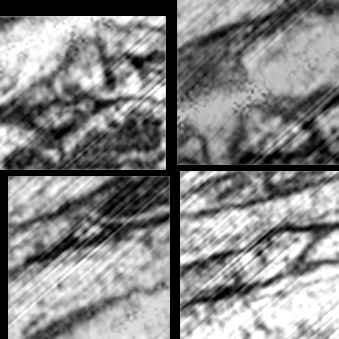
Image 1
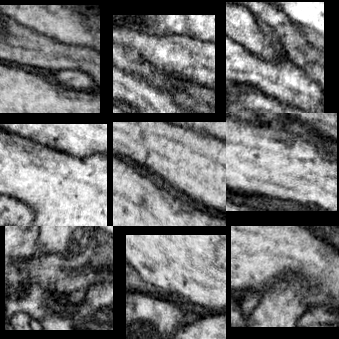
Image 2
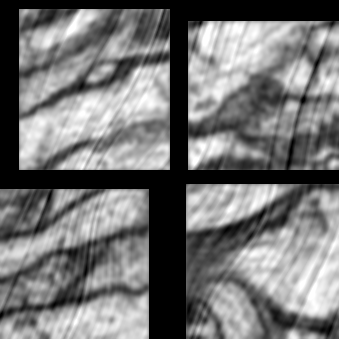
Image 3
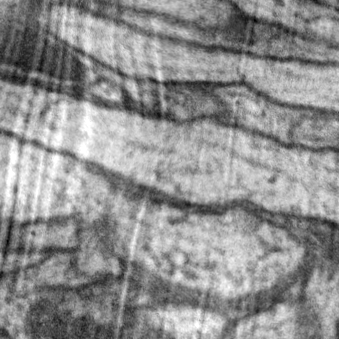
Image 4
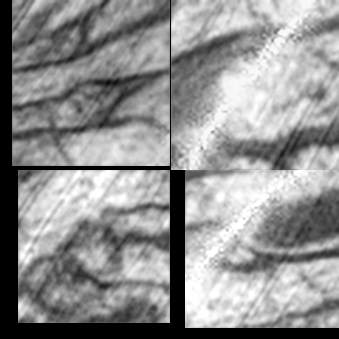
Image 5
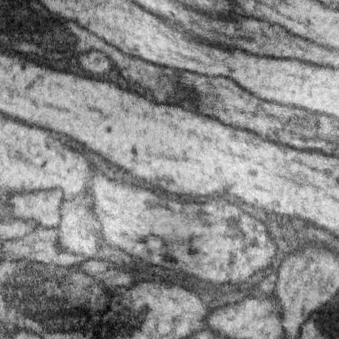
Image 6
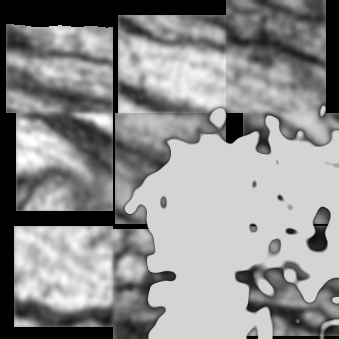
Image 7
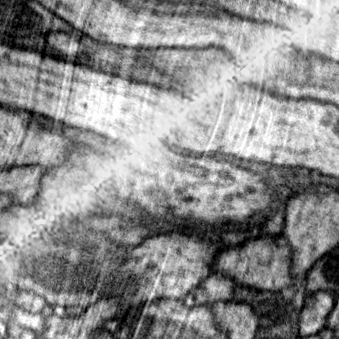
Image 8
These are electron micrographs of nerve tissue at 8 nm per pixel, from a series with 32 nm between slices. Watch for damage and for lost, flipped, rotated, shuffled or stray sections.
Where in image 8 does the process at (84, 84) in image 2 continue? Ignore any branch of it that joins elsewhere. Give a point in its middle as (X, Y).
(68, 43)

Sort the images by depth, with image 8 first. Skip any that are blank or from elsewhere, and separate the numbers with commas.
8, 6, 4, 1, 5, 3, 7, 2

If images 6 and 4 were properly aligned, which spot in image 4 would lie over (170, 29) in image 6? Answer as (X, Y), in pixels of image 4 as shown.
(168, 45)

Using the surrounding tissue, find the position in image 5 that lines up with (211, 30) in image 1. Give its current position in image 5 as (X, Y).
(198, 45)

